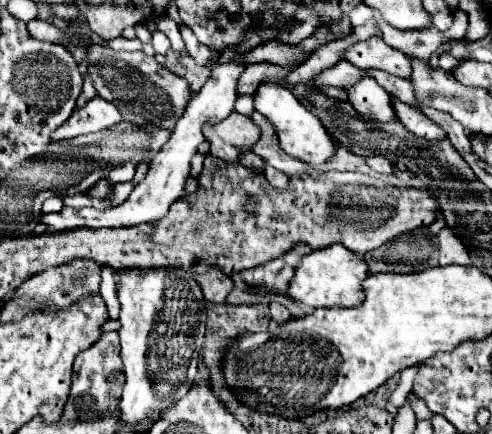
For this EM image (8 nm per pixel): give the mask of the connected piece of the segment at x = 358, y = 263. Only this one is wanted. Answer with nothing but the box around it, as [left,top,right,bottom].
[287,243,367,307]

